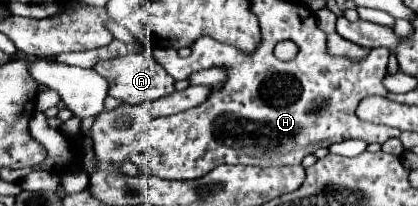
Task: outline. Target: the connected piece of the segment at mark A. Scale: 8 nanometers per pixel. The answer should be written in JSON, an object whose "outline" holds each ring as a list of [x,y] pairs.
{"outline":[[[135,52],[135,54],[127,54],[123,58],[113,58],[113,60],[105,60],[105,62],[97,62],[95,64],[95,72],[101,74],[103,78],[107,78],[107,82],[111,84],[111,96],[125,102],[125,104],[143,104],[143,102],[153,102],[159,100],[163,96],[169,96],[175,92],[175,80],[167,74],[167,70],[157,64],[157,60],[153,58],[151,52]]]}

